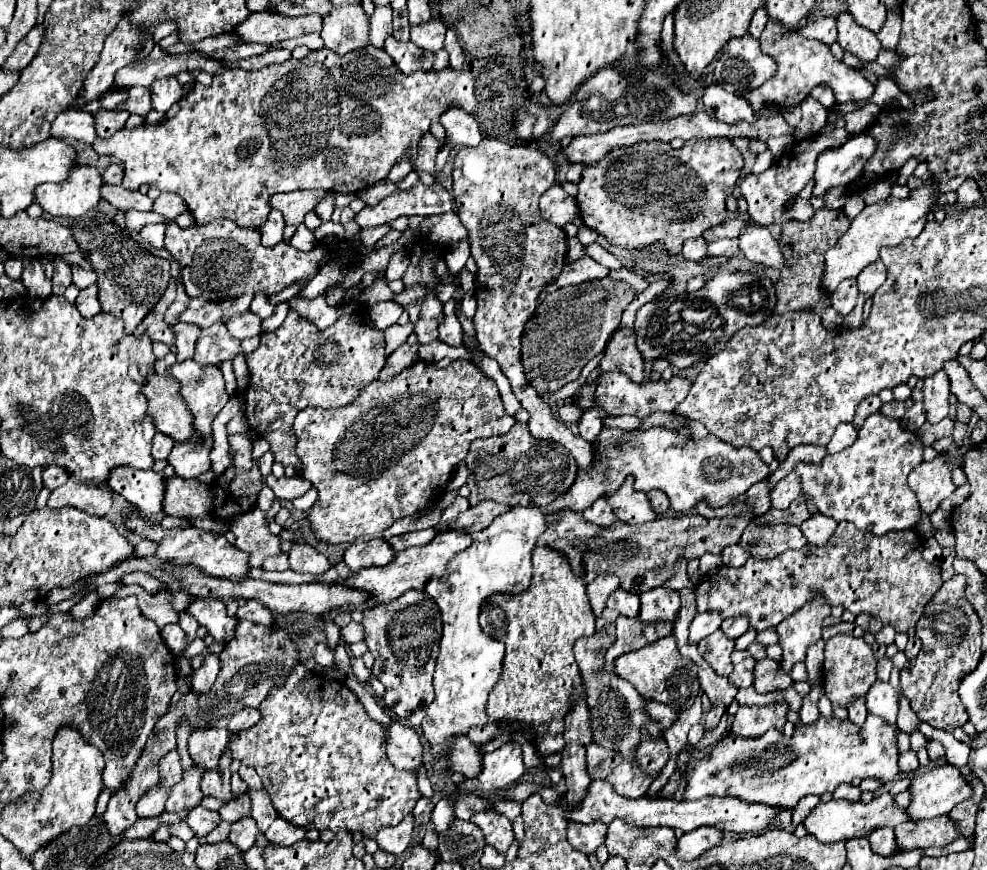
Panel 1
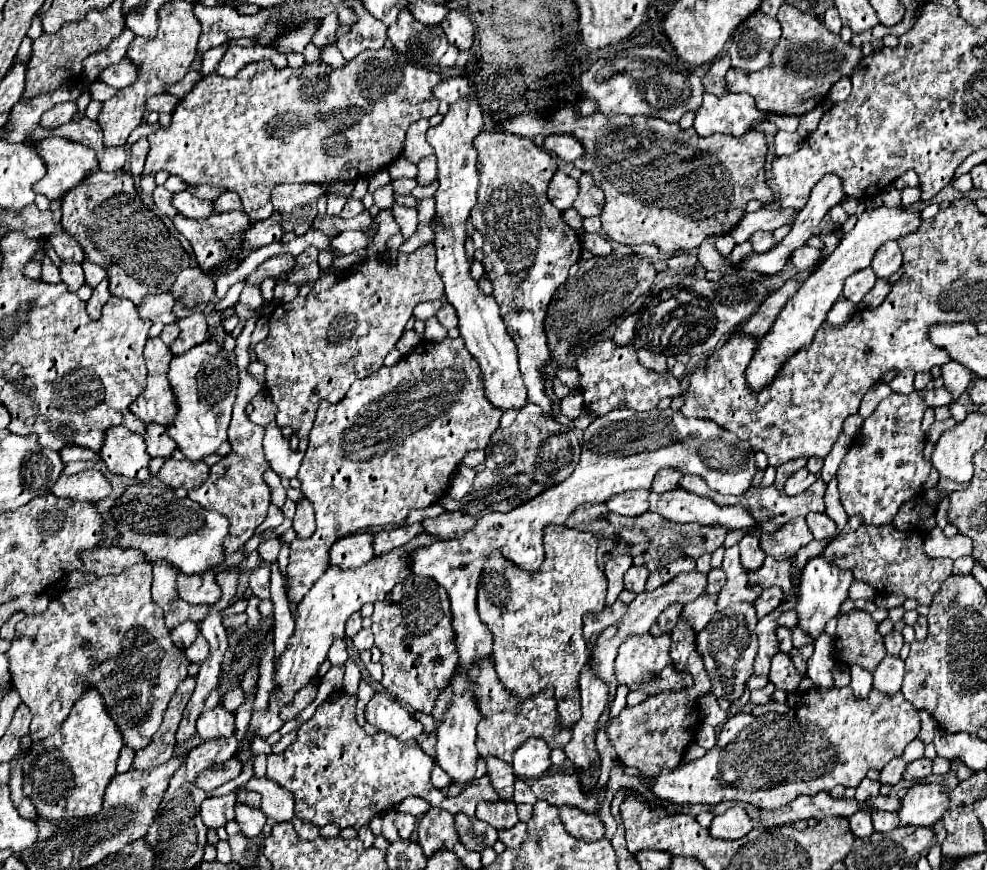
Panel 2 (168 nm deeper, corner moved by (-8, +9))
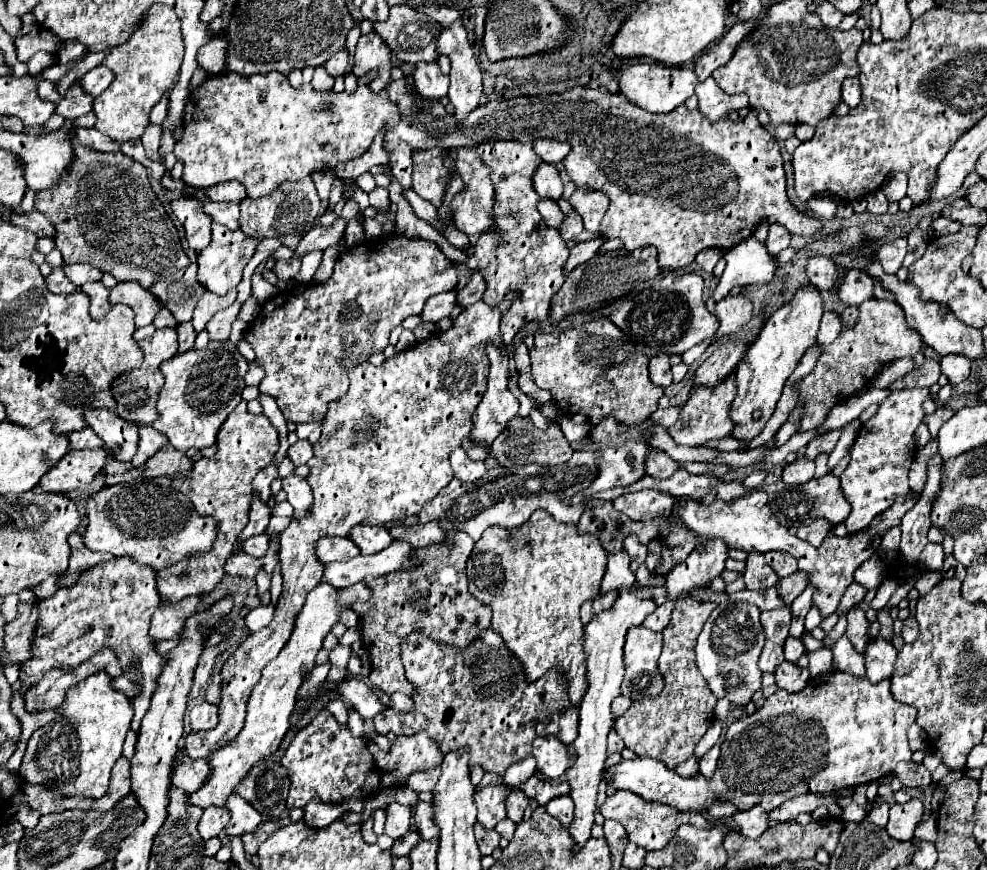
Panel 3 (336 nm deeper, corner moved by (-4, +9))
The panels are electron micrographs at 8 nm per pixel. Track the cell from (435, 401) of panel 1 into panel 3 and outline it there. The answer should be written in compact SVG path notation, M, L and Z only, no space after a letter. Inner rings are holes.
M477 301L455 319L449 331L435 333L403 351L397 351L383 365L363 363L349 373L349 391L341 399L329 403L329 411L323 417L321 439L313 445L313 457L307 463L307 483L315 495L313 509L305 519L291 521L291 525L281 533L279 563L283 573L283 591L275 605L273 621L261 631L251 633L223 663L219 723L215 729L189 733L185 737L185 749L189 757L207 759L217 749L221 749L221 745L229 745L229 741L233 741L233 737L237 737L241 731L245 721L245 705L253 685L257 685L261 677L261 669L283 649L293 631L295 617L305 603L305 595L321 581L323 565L315 555L317 541L323 537L347 535L357 525L401 523L407 515L419 513L423 505L453 479L449 455L455 447L461 447L465 439L471 439L471 415L487 387L489 361L485 355L485 343L501 341L499 315L499 307L491 309L483 301Z

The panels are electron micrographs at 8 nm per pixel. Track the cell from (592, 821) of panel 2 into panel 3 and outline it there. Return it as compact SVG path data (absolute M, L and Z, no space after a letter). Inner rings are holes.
M563 795L563 797L555 797L553 801L547 803L547 813L557 817L561 821L561 825L569 825L573 823L573 799L569 795Z

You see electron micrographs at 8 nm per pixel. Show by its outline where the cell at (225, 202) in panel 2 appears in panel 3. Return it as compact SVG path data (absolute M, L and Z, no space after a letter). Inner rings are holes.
M305 177L295 183L283 183L267 197L261 197L255 201L251 201L251 199L241 201L239 227L251 237L257 237L257 239L275 237L285 247L293 249L293 247L297 247L301 235L313 227L313 221L319 215L319 205L321 205L321 201L317 197L315 183L311 177Z

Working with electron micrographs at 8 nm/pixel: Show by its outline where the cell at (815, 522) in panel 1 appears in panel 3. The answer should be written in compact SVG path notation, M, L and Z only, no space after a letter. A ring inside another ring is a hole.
M815 519L813 523L799 527L799 529L797 529L797 537L805 539L805 541L809 541L811 545L817 547L817 545L821 545L823 539L827 537L827 531L829 531L829 521L825 521L825 519Z

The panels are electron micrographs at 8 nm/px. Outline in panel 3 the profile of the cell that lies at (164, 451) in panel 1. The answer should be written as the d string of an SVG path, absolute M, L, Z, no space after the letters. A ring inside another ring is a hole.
M141 425L141 439L139 439L139 449L137 455L133 457L133 465L145 465L149 461L149 457L153 457L153 453L157 453L159 449L163 449L167 445L167 437L163 433L159 433L157 429L153 429L151 425Z

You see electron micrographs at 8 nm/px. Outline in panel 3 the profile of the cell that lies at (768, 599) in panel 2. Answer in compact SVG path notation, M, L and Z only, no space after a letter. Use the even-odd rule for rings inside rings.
M797 571L797 573L793 573L793 575L785 577L785 579L779 579L779 583L775 585L779 597L781 597L787 605L789 605L797 595L801 595L801 591L803 591L805 587L807 587L807 577L805 577L805 573L801 573L801 571Z

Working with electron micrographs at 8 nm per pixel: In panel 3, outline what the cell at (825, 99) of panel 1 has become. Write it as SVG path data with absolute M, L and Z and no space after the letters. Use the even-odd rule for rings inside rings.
M847 77L847 79L843 81L841 97L843 97L843 101L845 101L851 109L857 107L857 103L861 101L861 87L859 87L859 79L857 79L857 77Z

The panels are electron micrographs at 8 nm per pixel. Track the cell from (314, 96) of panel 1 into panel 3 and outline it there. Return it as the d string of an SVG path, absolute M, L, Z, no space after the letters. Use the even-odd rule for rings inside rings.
M369 71L357 79L357 89L353 93L335 91L315 91L311 83L301 87L291 87L283 73L255 73L255 75L213 75L201 87L191 91L185 105L183 125L185 133L175 145L175 157L183 163L183 183L189 187L207 189L221 181L235 179L247 189L247 199L263 197L271 193L285 181L299 181L315 171L333 171L339 163L357 159L363 155L375 135L381 129L393 129L401 121L401 111L387 95L391 81L379 91L371 91L371 81L377 71Z

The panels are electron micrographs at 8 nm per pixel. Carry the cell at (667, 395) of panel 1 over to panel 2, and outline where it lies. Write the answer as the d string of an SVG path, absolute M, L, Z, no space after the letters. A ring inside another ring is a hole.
M613 339L595 341L593 347L577 355L575 369L581 375L579 389L585 399L585 409L597 417L613 409L649 411L655 409L661 399L681 395L681 385L671 373L653 373L651 369L645 369L637 361L633 347L621 347Z

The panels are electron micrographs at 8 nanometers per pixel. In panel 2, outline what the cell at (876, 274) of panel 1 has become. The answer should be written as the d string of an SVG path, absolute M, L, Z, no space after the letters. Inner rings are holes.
M889 241L875 253L871 267L877 273L877 277L891 277L893 273L899 271L901 263L903 259L901 259L901 249L897 241Z

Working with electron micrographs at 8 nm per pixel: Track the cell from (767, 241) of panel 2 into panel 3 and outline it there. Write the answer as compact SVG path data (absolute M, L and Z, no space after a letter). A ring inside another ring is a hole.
M771 223L769 225L769 233L767 233L767 239L765 239L765 247L769 249L769 253L777 255L779 251L787 249L789 247L789 231L777 223Z

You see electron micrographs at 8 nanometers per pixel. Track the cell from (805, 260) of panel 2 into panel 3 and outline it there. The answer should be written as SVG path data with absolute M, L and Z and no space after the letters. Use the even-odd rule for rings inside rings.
M813 255L807 259L805 273L813 285L817 285L821 291L829 291L835 287L837 279L837 265L831 257L825 255Z

